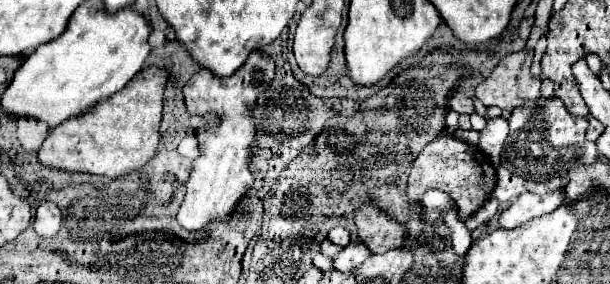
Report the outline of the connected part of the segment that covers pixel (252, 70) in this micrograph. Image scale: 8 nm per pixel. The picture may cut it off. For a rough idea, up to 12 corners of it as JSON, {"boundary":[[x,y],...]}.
{"boundary":[[254,51],[234,75],[200,69],[182,89],[196,135],[176,216],[196,231],[228,221],[254,183],[252,109],[274,77]]}

